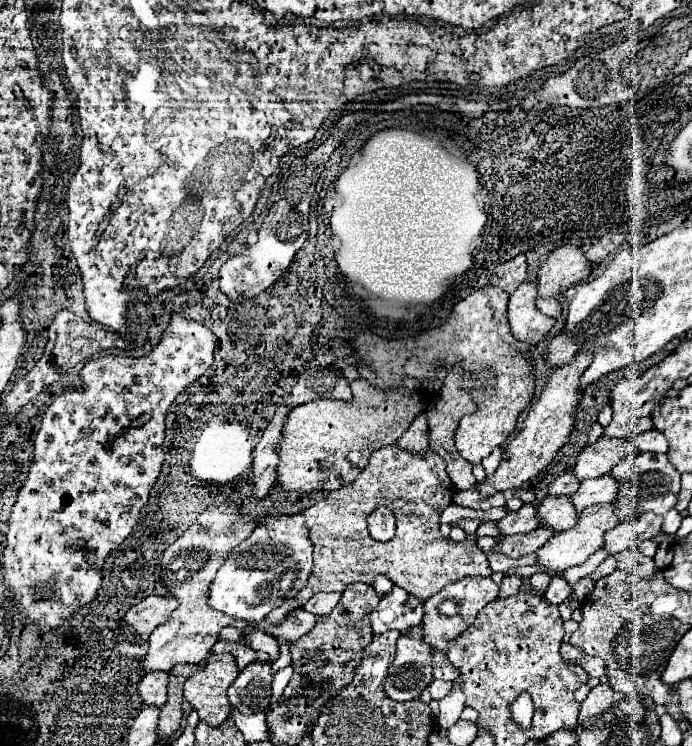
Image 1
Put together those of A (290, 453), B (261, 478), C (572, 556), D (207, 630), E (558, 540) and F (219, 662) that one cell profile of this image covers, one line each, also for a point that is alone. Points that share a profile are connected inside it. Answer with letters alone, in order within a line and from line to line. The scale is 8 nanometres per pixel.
A
B
C E
D
F

